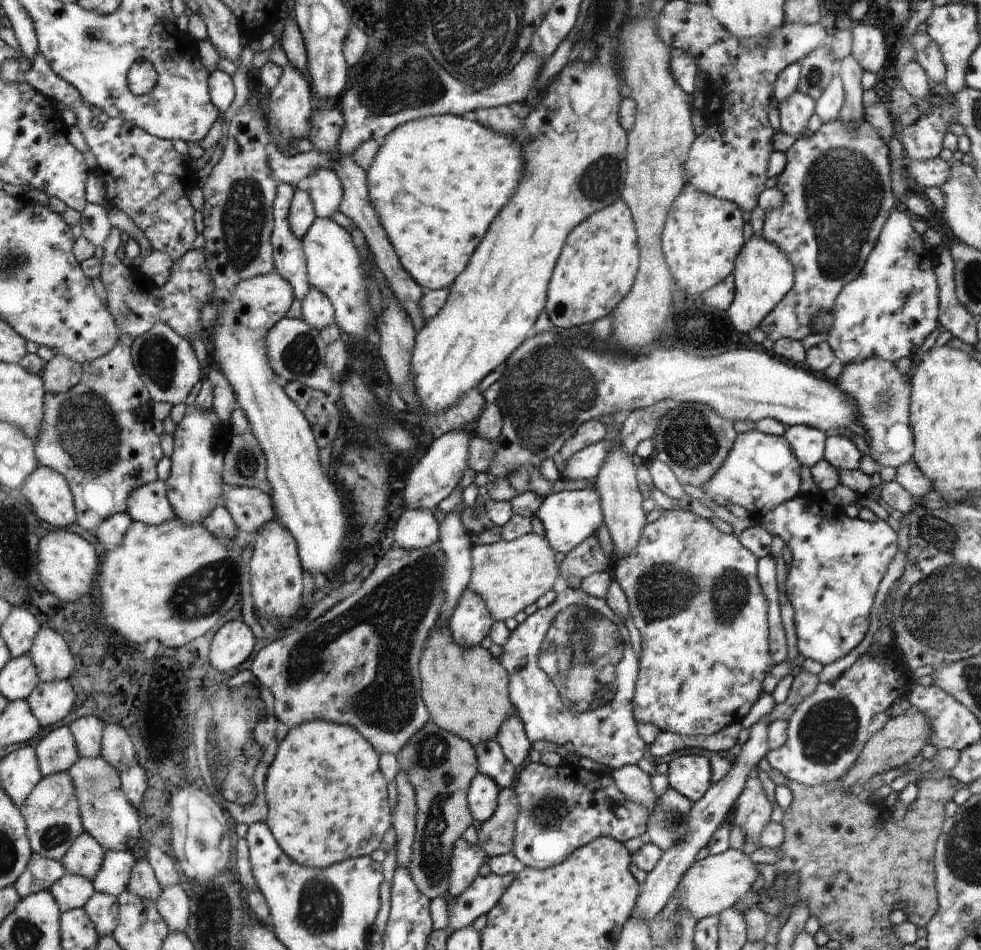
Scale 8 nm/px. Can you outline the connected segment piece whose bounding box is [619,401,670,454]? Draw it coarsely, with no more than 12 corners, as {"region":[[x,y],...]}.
{"region":[[660,401],[621,417],[619,440],[635,453],[670,409]]}

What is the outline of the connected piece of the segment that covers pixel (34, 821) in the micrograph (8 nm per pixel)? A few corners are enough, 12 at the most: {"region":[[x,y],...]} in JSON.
{"region":[[68,771],[19,809],[34,854],[61,861],[85,832]]}

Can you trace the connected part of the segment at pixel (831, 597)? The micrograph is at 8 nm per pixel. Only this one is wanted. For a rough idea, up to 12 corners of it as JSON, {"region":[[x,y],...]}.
{"region":[[822,493],[759,519],[792,552],[798,652],[856,648],[899,550]]}

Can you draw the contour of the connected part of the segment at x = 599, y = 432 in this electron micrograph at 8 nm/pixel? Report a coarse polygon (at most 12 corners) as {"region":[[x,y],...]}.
{"region":[[596,419],[577,434],[552,457],[558,472],[583,448],[606,438],[608,428]]}

